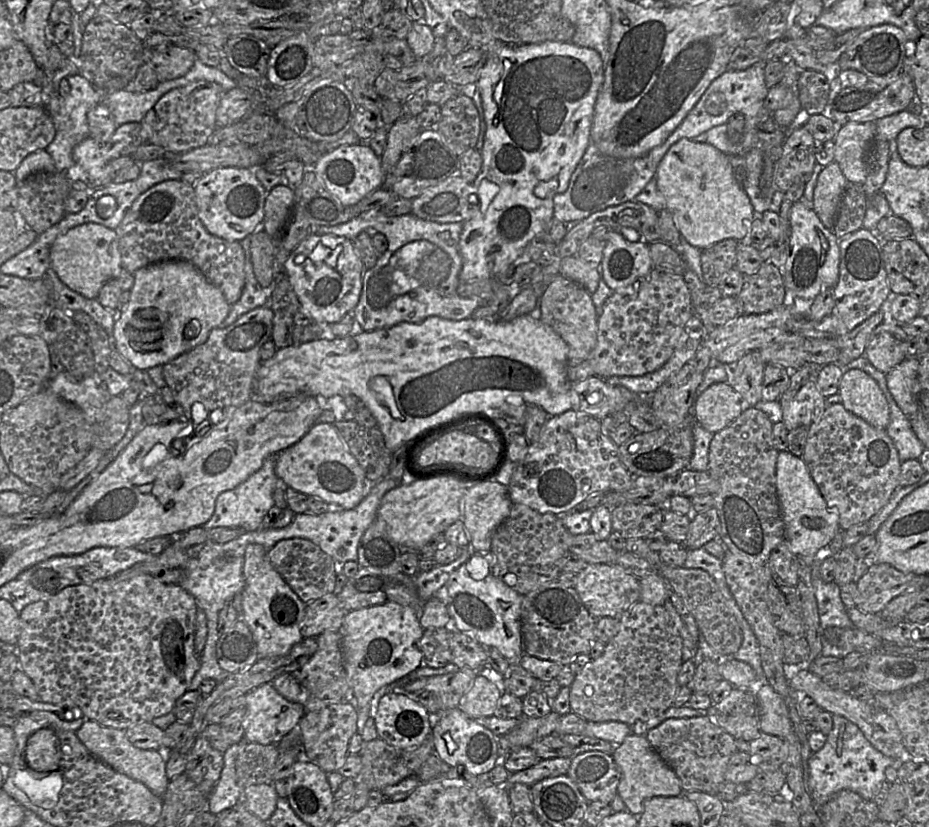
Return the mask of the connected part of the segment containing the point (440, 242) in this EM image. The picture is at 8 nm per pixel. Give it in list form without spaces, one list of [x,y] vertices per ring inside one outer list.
[[[382,209],[362,212],[346,223],[319,227],[316,234],[320,235],[334,234],[353,240],[361,232],[369,232],[371,235],[378,231],[388,240],[387,250],[379,256],[376,264],[365,270],[363,274],[360,298],[352,311],[356,329],[366,332],[391,327],[400,322],[418,323],[430,316],[462,320],[471,317],[480,305],[485,305],[484,299],[480,297],[461,297],[457,292],[462,268],[462,257],[459,251],[462,228],[463,222],[437,223],[423,220],[412,213],[387,216]]]

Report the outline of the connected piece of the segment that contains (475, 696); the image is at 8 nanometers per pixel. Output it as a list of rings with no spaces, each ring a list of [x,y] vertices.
[[[478,674],[458,706],[468,717],[479,719],[494,715],[502,692],[486,677]]]

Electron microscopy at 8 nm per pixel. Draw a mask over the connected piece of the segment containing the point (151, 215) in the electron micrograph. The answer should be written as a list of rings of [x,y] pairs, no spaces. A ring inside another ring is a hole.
[[[181,179],[163,181],[142,193],[126,211],[115,231],[118,236],[122,268],[130,273],[164,260],[186,260],[193,263],[211,283],[221,290],[230,305],[241,297],[245,284],[244,248],[239,241],[228,241],[206,230],[198,215],[194,188]]]

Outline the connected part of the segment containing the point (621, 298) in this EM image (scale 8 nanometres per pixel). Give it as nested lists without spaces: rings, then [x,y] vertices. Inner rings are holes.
[[[652,269],[631,286],[609,296],[597,319],[597,343],[586,360],[569,366],[568,378],[577,382],[592,376],[642,376],[660,369],[673,354],[685,324],[693,315],[689,290],[682,276]]]

